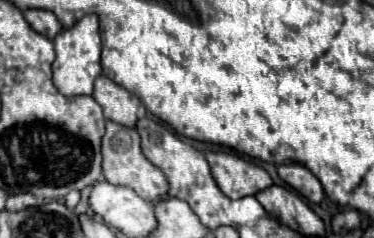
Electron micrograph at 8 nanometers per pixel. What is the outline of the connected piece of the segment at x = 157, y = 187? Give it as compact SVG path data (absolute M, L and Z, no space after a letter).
M107 122L107 132L103 136L103 176L109 184L133 188L137 196L149 200L151 204L169 198L169 180L165 180L165 174L141 154L139 134L135 128L125 128L121 124Z

